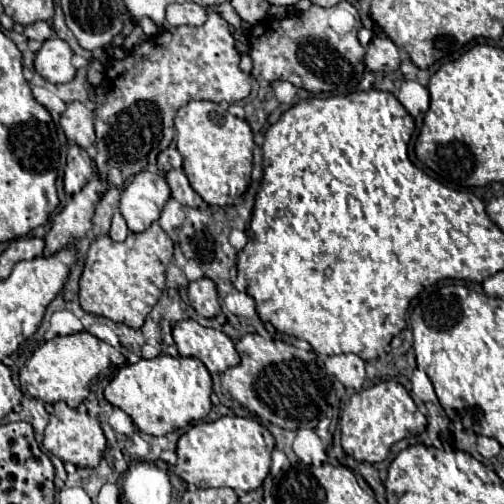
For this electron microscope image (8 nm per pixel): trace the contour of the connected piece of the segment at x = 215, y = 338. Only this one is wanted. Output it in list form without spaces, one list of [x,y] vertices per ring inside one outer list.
[[[191,319],[179,321],[173,327],[173,339],[181,357],[201,359],[209,373],[223,373],[241,361],[233,341],[225,333]]]

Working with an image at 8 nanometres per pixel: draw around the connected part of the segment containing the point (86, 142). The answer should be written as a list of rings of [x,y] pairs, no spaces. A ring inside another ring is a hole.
[[[79,101],[69,103],[65,113],[61,115],[61,127],[63,127],[67,139],[73,141],[75,145],[79,145],[83,149],[95,145],[93,111],[87,105],[83,105]]]

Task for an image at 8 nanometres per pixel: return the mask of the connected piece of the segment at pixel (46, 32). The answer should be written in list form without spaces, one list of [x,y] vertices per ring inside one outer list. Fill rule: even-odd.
[[[37,21],[37,23],[29,25],[29,27],[25,27],[25,37],[29,37],[29,39],[47,41],[51,35],[53,35],[53,29],[51,29],[51,25],[45,23],[45,21]]]

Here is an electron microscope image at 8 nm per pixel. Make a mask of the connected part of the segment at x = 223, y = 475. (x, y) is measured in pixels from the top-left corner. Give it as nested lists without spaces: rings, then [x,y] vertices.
[[[227,415],[217,421],[203,421],[181,435],[177,443],[175,473],[201,489],[231,487],[235,491],[253,491],[261,487],[263,479],[269,475],[273,447],[275,437],[255,419]]]

